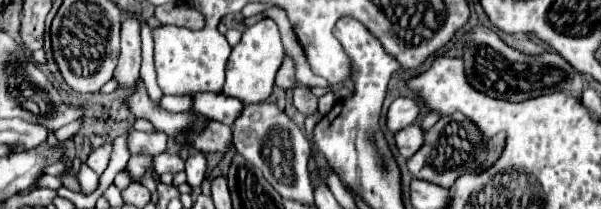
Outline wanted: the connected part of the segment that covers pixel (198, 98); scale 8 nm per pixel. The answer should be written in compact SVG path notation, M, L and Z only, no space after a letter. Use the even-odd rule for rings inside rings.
M206 92L206 94L192 94L194 96L194 112L208 116L210 120L222 122L232 126L234 120L242 114L244 104L236 98L216 94L216 92Z

